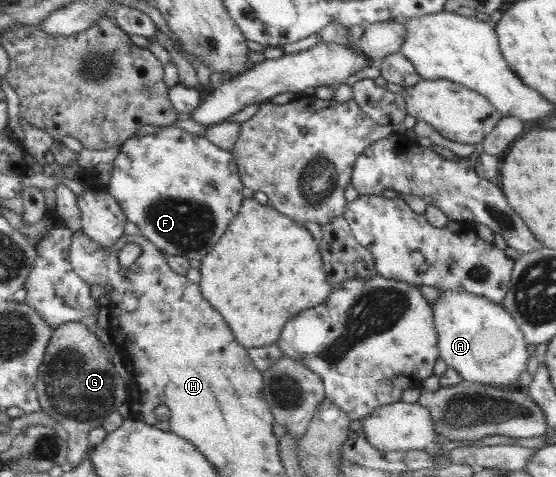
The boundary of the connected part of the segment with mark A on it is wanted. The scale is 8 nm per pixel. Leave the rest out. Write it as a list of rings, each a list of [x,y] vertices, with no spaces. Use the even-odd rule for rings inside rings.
[[[441,290],[441,296],[431,305],[439,337],[438,356],[446,362],[447,367],[457,370],[465,381],[503,388],[519,387],[520,375],[527,369],[530,355],[519,325],[501,304],[466,291]]]

